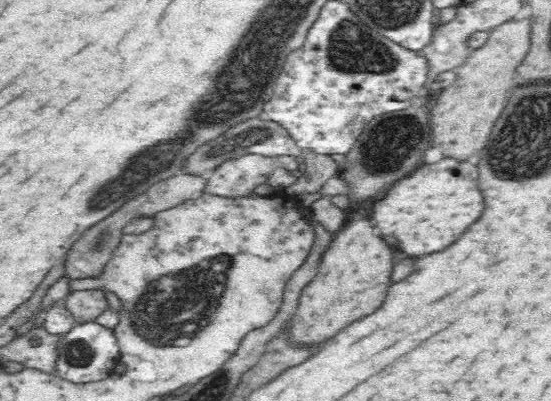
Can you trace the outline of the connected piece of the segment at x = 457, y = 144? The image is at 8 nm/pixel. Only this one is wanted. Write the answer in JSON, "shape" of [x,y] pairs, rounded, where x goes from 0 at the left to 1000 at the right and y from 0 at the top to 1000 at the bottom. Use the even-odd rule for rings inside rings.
{"shape":[[[927,47],[909,55],[906,67],[887,72],[887,95],[869,122],[853,122],[851,142],[822,172],[829,195],[820,214],[808,227],[786,232],[793,237],[789,257],[782,262],[780,287],[782,327],[786,327],[786,362],[804,372],[804,387],[819,387],[829,397],[844,397],[858,372],[873,372],[880,352],[887,347],[887,322],[898,312],[902,292],[909,287],[917,252],[920,252],[920,222],[927,192],[920,182],[909,182],[909,172],[924,172],[935,182],[935,167],[949,152],[949,142],[960,127],[964,107],[964,47]],[[887,287],[887,322],[873,312],[873,297]]]}

